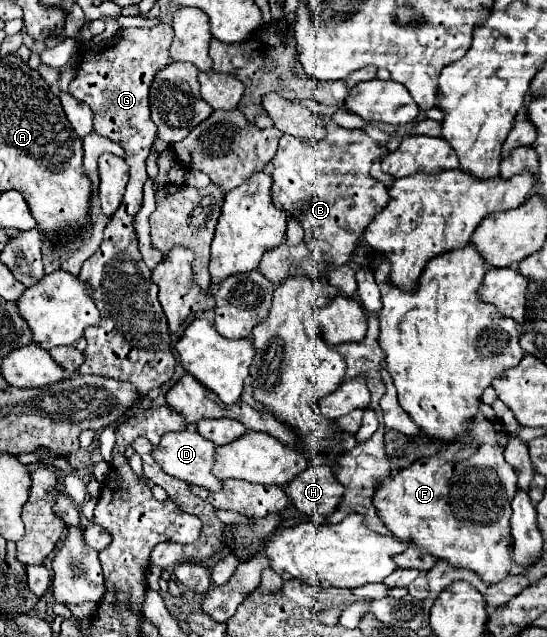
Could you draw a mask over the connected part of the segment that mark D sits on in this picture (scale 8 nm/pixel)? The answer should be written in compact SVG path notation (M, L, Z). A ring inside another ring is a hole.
M180 430L180 432L168 432L162 436L160 444L152 450L152 458L158 462L158 466L166 472L172 474L178 480L184 480L188 484L196 484L202 486L206 490L220 490L222 482L216 480L216 476L212 476L212 458L214 458L214 442L208 442L206 438L200 438L200 434L196 430Z

